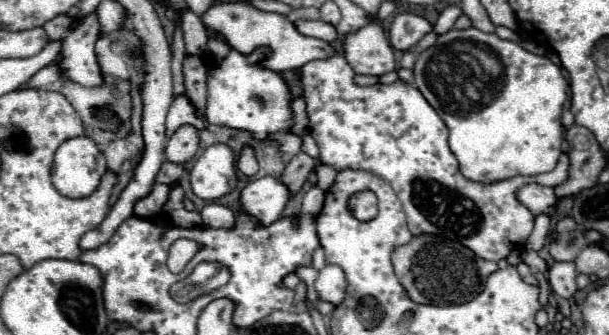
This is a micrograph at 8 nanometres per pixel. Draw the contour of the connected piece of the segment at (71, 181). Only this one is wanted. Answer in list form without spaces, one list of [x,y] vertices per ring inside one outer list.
[[[89,137],[69,139],[55,153],[53,185],[63,197],[89,197],[105,173],[105,157]]]

